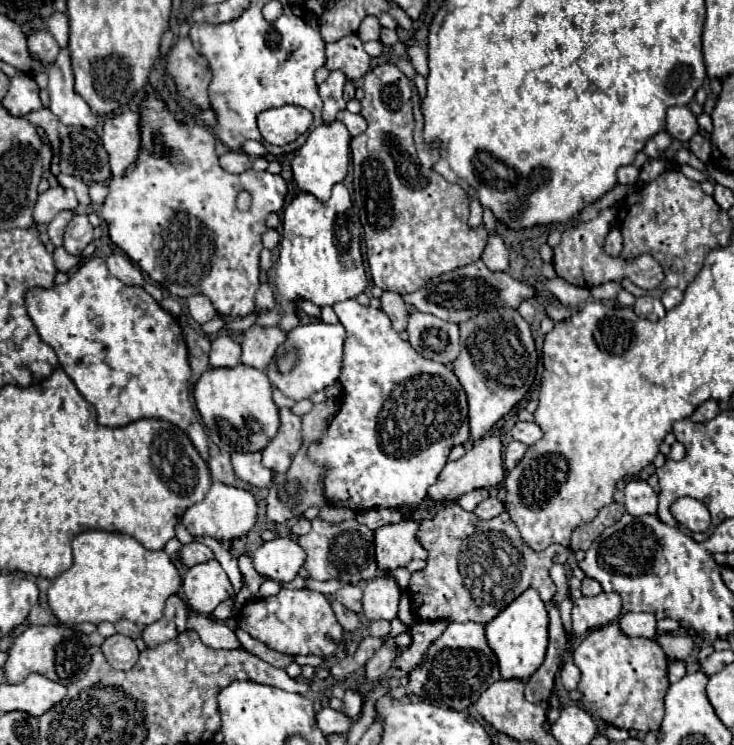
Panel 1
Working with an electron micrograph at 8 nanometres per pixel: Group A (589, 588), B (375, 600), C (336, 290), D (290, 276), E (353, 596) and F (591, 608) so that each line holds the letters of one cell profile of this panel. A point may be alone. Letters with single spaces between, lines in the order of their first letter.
A
B
C D
E
F

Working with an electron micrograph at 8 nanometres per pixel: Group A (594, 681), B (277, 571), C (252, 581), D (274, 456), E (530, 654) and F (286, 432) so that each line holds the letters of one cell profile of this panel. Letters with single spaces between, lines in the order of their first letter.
A
B
C
D F
E

